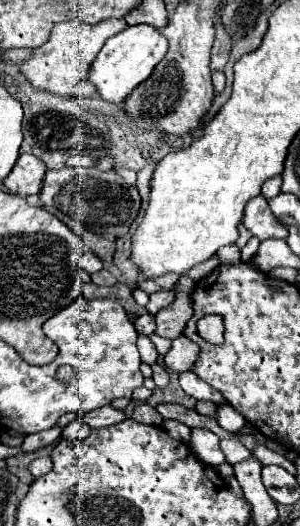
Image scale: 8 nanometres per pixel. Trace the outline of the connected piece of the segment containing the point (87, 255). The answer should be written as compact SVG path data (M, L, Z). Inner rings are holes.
M88 250L88 252L84 252L84 254L82 254L80 266L82 266L88 274L94 274L94 272L98 272L98 270L102 270L102 268L104 268L104 262L102 262L102 260L98 260L98 258L96 258L96 254L92 254L92 252Z

